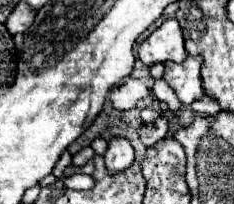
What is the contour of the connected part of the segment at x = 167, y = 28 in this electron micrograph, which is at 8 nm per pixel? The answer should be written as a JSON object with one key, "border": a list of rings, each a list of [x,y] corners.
{"border":[[[175,18],[163,22],[141,46],[139,46],[139,60],[145,66],[153,66],[157,62],[183,62],[187,58],[183,46],[181,26]]]}

